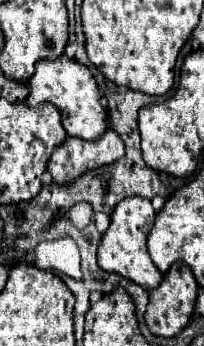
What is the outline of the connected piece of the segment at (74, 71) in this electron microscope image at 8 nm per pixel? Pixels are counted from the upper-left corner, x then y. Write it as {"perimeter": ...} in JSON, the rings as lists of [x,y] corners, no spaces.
{"perimeter":[[[65,54],[55,60],[39,60],[39,64],[35,64],[35,74],[29,78],[27,84],[29,96],[25,102],[29,106],[39,106],[43,102],[51,102],[53,106],[57,106],[63,116],[63,128],[69,136],[95,140],[107,130],[107,112],[99,104],[99,88],[87,66],[67,58]]]}

